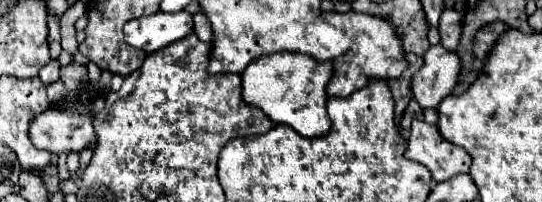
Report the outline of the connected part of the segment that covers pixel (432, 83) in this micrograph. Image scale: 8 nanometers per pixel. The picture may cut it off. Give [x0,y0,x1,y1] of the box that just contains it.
[412,44,460,108]

